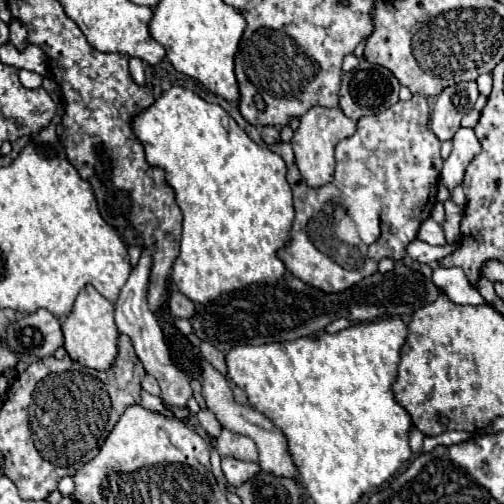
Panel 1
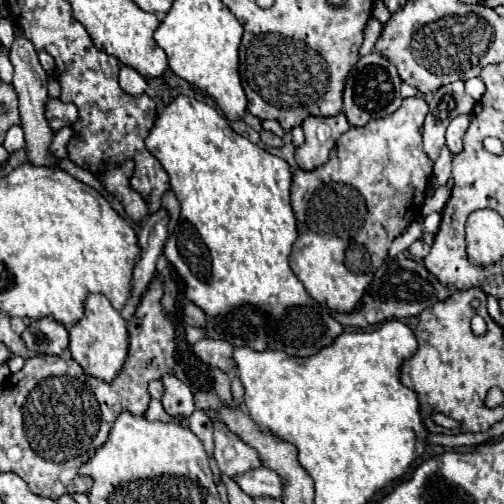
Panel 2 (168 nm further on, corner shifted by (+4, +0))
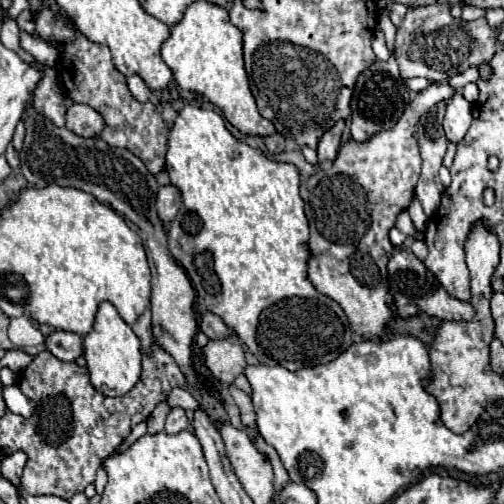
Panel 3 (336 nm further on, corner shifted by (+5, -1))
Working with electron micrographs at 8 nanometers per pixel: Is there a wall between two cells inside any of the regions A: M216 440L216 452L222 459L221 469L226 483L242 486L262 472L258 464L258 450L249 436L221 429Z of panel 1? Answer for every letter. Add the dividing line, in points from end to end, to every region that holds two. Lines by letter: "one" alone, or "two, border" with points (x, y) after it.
A: two, border (222, 459), (224, 457), (234, 457), (243, 461), (257, 463)

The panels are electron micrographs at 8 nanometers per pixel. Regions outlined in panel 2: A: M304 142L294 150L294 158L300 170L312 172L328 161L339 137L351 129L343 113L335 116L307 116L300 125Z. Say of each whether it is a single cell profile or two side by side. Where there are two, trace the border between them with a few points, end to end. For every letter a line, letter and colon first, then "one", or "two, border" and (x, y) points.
A: one

